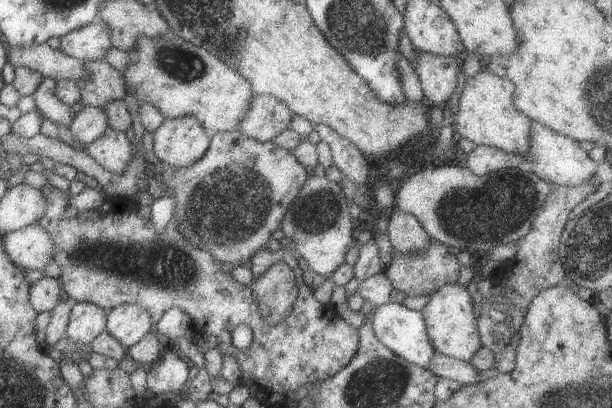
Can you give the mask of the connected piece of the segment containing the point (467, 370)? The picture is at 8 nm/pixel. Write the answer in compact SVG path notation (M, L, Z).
M435 353L433 356L429 372L435 374L438 379L449 378L449 380L455 380L463 386L483 381L481 372L475 370L468 362L441 353Z

